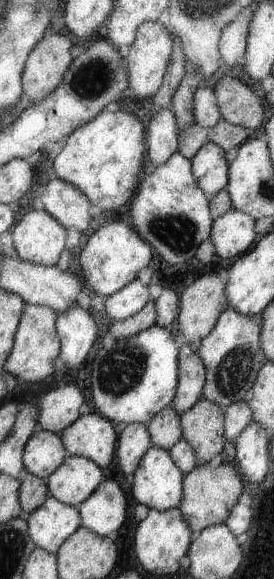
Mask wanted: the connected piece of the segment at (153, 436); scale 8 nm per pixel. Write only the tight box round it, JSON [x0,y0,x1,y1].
[147,407,184,451]

